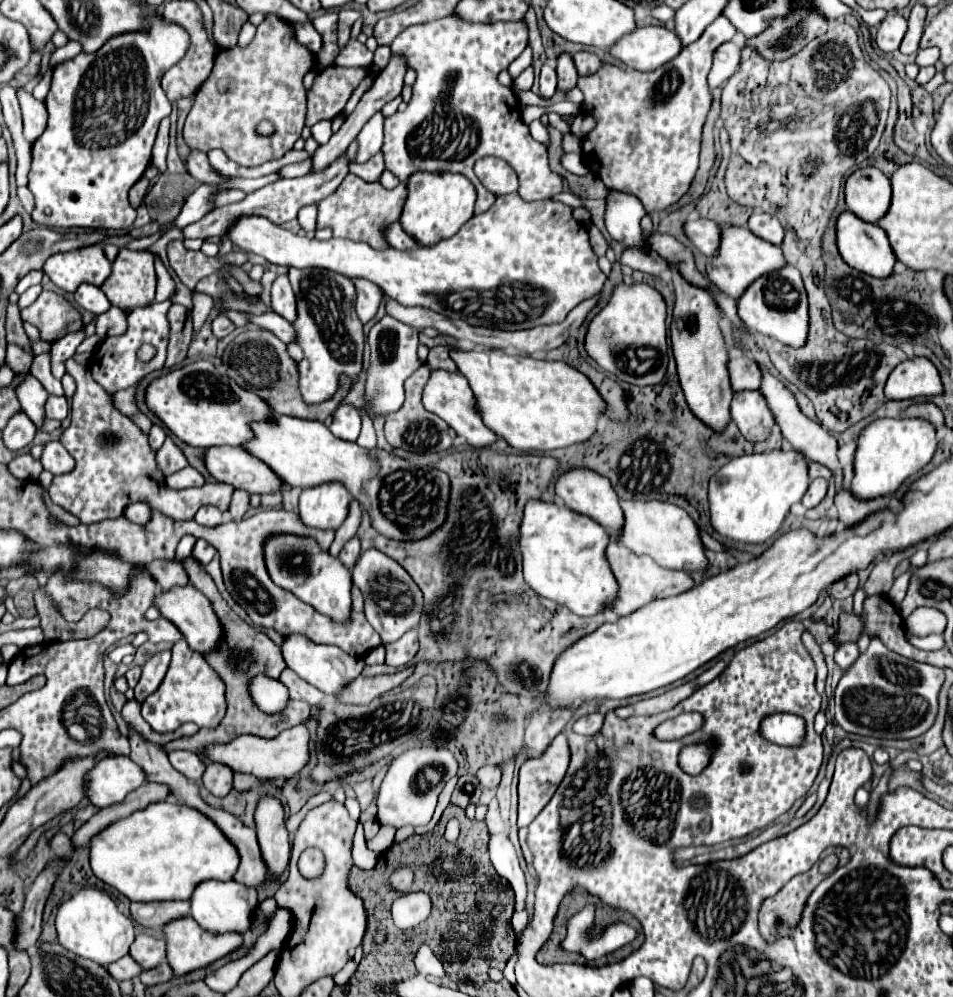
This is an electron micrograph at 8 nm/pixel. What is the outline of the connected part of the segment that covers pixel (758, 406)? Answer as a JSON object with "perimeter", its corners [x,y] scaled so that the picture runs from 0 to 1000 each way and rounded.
{"perimeter":[[[797,392],[770,394],[768,420],[770,414],[779,436],[787,444],[800,444],[814,428],[814,420],[810,420],[810,412],[806,412],[806,404],[802,404],[802,396],[797,396]]]}

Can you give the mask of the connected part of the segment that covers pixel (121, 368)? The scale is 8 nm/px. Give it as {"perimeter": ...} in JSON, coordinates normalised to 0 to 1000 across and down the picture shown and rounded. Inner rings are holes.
{"perimeter":[[[162,302],[155,308],[143,308],[143,312],[139,312],[134,316],[134,330],[128,336],[122,336],[122,346],[113,346],[120,340],[111,340],[111,350],[103,350],[103,354],[99,356],[99,360],[94,362],[94,374],[99,378],[101,384],[105,384],[113,394],[122,394],[128,392],[132,388],[143,386],[145,382],[149,382],[155,374],[166,372],[172,368],[174,362],[174,348],[176,348],[176,310],[180,308],[180,302]],[[155,344],[164,350],[164,356],[157,362],[147,362],[145,360],[145,350]]]}

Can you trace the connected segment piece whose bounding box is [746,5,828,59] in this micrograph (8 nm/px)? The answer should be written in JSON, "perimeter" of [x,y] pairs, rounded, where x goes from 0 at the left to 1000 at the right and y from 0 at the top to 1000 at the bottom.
{"perimeter":[[[835,5],[825,21],[814,21],[806,31],[791,41],[785,39],[785,47],[793,47],[804,59],[825,59],[837,53],[848,41],[867,33],[867,19],[852,7]]]}

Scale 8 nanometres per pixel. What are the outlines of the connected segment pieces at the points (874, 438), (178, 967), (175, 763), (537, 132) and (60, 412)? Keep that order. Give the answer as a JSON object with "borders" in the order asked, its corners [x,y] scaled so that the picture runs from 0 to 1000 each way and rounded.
{"borders":[[[[919,420],[911,424],[900,436],[900,448],[896,456],[896,480],[892,486],[898,501],[919,501],[925,496],[938,496],[944,486],[967,472],[978,462],[982,452],[982,430],[970,420]]],[[[199,918],[176,926],[172,930],[172,936],[174,936],[174,946],[176,946],[176,968],[183,972],[185,980],[191,980],[191,978],[195,978],[199,974],[206,974],[206,972],[214,972],[214,970],[222,968],[225,964],[237,960],[239,956],[248,954],[256,946],[252,936],[218,938]]],[[[180,753],[176,761],[180,769],[187,771],[191,777],[195,777],[199,783],[208,783],[216,771],[216,767],[201,753]]],[[[558,121],[558,123],[556,123],[556,133],[558,133],[558,137],[560,137],[562,141],[575,145],[575,131],[573,131],[573,127],[571,127],[567,121]]],[[[52,396],[50,404],[48,404],[48,418],[65,422],[65,420],[69,420],[69,416],[71,416],[71,402],[69,402],[69,398]]]]}

